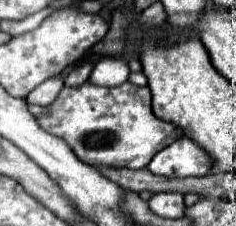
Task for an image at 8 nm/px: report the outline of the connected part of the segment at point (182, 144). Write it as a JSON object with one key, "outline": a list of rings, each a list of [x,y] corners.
{"outline":[[[182,137],[170,147],[156,153],[148,169],[154,175],[162,175],[168,179],[204,177],[212,171],[212,159],[208,159],[208,155],[192,139]]]}

